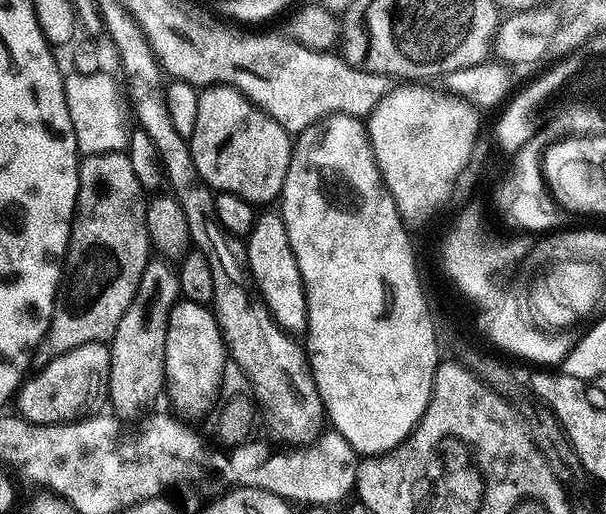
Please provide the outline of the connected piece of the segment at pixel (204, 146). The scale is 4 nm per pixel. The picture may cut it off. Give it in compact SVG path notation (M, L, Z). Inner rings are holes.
M225 84L205 87L198 98L198 118L190 137L194 166L217 193L229 192L253 206L277 199L286 182L293 137L257 104Z

